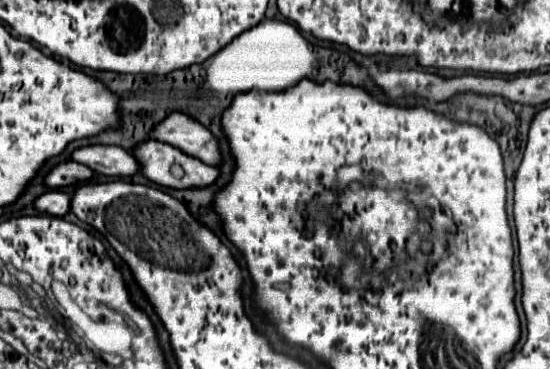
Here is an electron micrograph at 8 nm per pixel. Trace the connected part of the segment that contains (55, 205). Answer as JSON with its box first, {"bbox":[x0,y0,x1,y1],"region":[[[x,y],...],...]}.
{"bbox":[34,190,70,216],"region":[[[50,190],[50,192],[44,192],[42,196],[38,196],[34,200],[34,208],[40,210],[40,212],[46,212],[52,214],[52,216],[64,216],[70,206],[68,206],[68,194],[64,192],[58,192],[58,190]]]}

